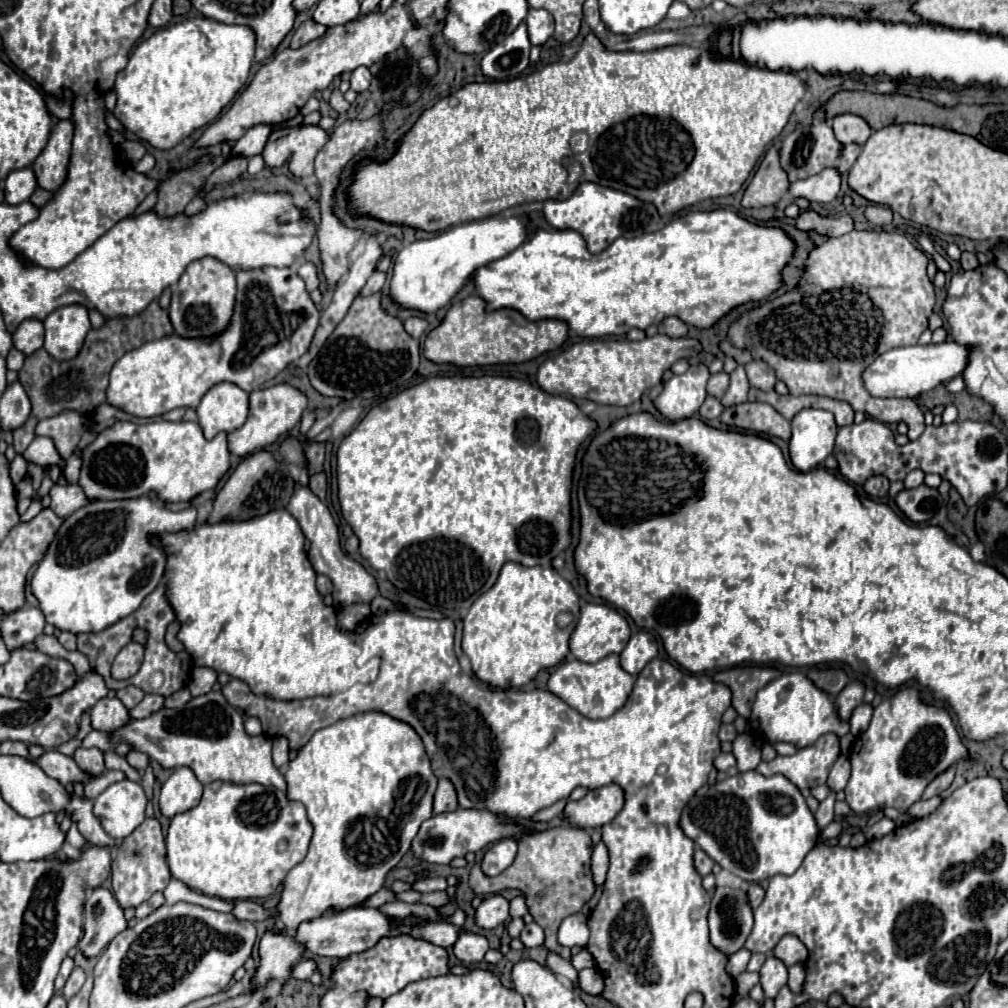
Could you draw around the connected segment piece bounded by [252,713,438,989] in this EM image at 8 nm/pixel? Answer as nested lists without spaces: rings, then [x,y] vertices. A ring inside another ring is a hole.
[[[360,713],[312,735],[312,739],[298,751],[296,759],[290,761],[286,783],[288,797],[304,803],[314,833],[308,855],[294,869],[290,869],[284,881],[282,899],[278,903],[278,917],[284,923],[284,929],[278,935],[266,933],[260,939],[260,963],[252,981],[252,989],[268,987],[270,983],[284,983],[290,977],[292,965],[300,961],[304,951],[304,945],[294,939],[296,927],[302,921],[320,917],[328,907],[356,907],[366,897],[384,887],[386,873],[410,851],[410,843],[422,821],[432,817],[436,781],[438,779],[430,769],[430,761],[416,731],[384,713]]]

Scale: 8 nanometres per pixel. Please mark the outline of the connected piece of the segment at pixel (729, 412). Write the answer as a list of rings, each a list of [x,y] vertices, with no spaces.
[[[740,403],[722,411],[720,421],[752,433],[764,433],[790,441],[790,421],[766,403]]]

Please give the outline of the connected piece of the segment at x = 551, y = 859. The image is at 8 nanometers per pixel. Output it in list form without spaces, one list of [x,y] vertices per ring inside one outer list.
[[[556,827],[556,829],[546,829],[546,831],[536,831],[536,833],[524,833],[520,839],[520,857],[522,865],[528,871],[530,879],[536,879],[540,887],[538,891],[532,893],[538,899],[528,899],[530,905],[530,915],[534,921],[546,931],[546,949],[550,953],[558,953],[566,961],[570,961],[572,953],[568,947],[558,945],[556,933],[560,923],[568,917],[578,913],[594,895],[596,883],[592,879],[592,869],[590,869],[590,855],[592,855],[592,839],[586,829],[576,829],[576,827]]]

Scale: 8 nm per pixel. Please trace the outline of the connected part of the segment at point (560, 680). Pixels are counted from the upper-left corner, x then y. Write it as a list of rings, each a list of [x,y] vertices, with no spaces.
[[[608,655],[598,663],[582,663],[576,659],[564,661],[548,679],[548,691],[572,705],[580,715],[588,719],[606,719],[624,707],[628,693],[632,691],[634,677],[620,667],[618,655]]]

